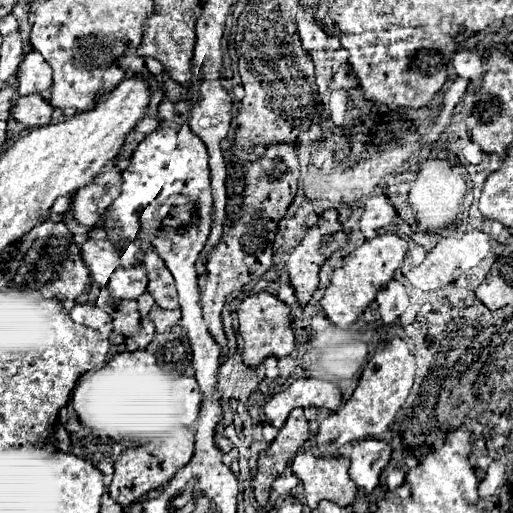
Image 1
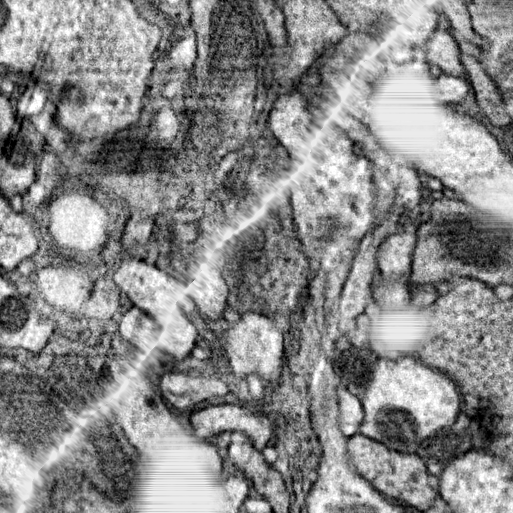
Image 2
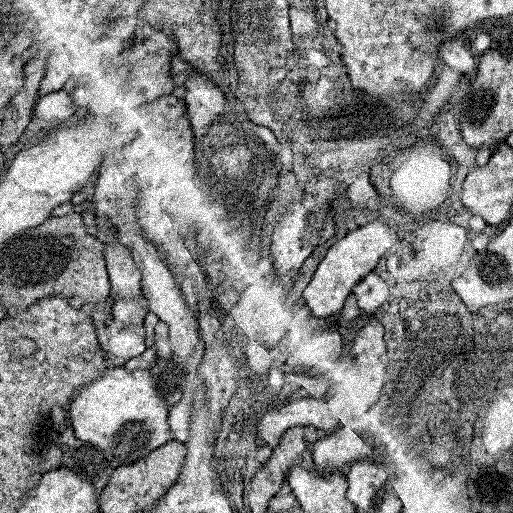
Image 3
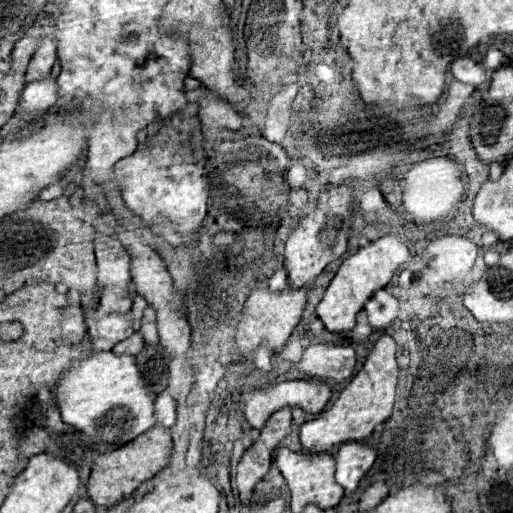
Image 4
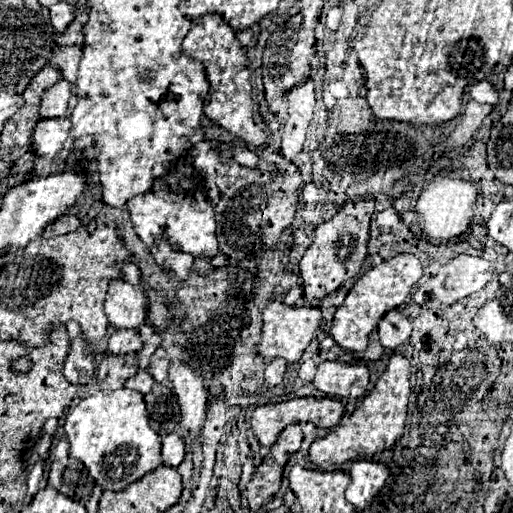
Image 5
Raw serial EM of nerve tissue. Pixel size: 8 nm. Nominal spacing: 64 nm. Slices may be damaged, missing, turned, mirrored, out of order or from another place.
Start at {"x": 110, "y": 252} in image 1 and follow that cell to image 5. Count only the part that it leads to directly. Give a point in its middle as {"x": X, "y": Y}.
{"x": 125, "y": 307}

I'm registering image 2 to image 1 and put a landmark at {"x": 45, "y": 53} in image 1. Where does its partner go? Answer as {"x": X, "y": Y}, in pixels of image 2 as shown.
{"x": 427, "y": 30}

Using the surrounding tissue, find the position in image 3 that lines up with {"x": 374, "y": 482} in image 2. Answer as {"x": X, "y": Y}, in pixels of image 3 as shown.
{"x": 163, "y": 490}

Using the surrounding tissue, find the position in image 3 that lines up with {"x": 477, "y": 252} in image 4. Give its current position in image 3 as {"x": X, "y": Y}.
{"x": 465, "y": 236}

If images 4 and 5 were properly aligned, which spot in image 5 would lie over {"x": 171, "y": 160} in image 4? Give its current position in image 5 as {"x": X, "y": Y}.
{"x": 185, "y": 197}

